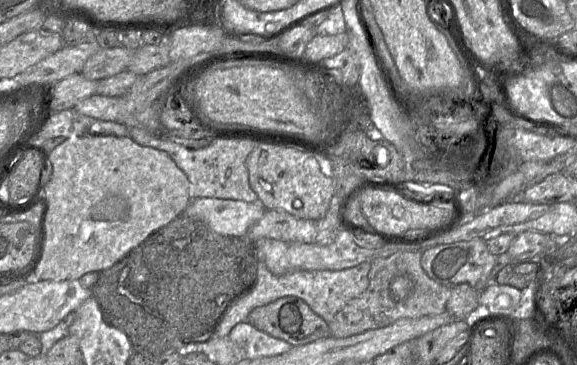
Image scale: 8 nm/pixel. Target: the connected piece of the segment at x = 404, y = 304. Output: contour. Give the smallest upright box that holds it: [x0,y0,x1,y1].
[328,251,452,338]

